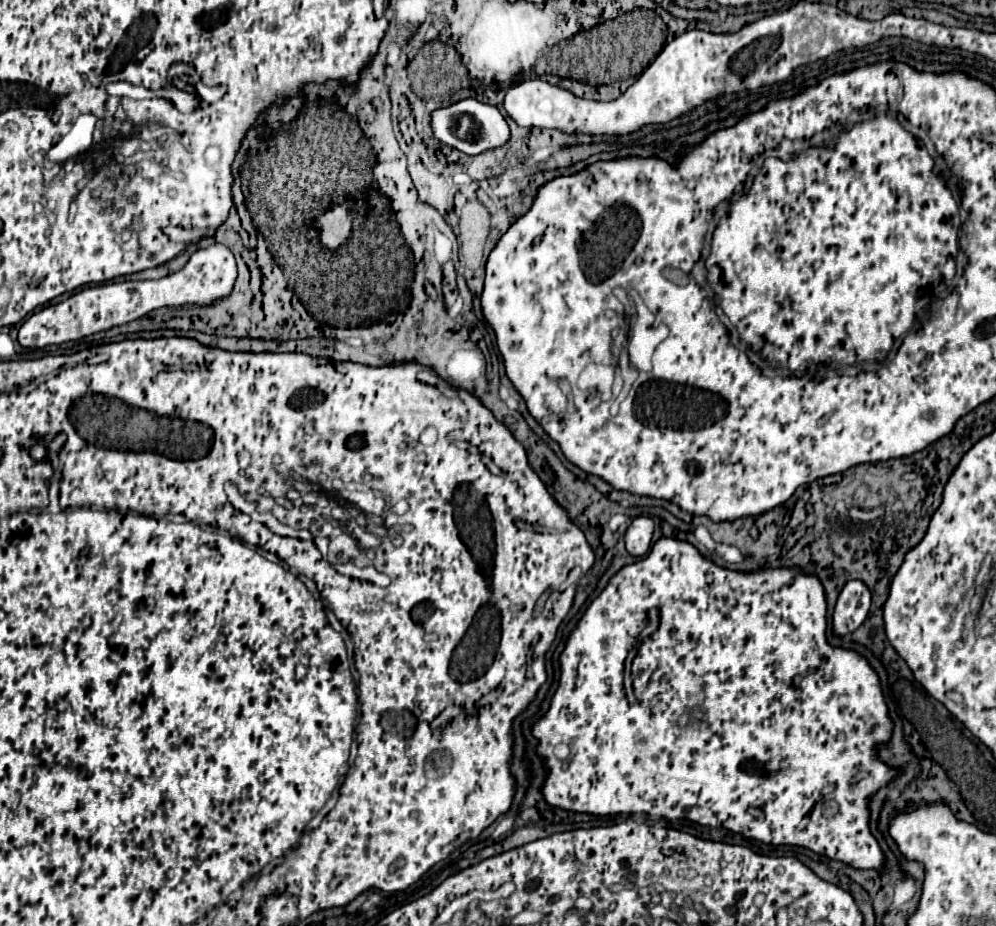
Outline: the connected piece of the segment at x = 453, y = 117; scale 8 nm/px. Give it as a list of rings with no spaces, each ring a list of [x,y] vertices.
[[[465,97],[457,103],[451,103],[447,107],[435,109],[431,113],[431,129],[437,141],[455,147],[467,155],[479,155],[485,149],[493,149],[499,147],[503,143],[507,143],[509,133],[507,133],[507,123],[503,119],[503,115],[499,113],[497,107],[481,103],[473,97]]]

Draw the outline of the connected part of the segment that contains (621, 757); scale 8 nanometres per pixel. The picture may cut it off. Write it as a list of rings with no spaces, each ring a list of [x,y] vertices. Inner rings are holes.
[[[661,537],[657,543],[653,543],[651,551],[643,559],[621,567],[613,575],[613,579],[597,595],[597,599],[591,601],[591,605],[579,619],[577,627],[569,633],[565,641],[565,649],[559,655],[561,661],[559,687],[551,699],[547,713],[531,727],[533,737],[539,741],[537,755],[543,759],[543,765],[547,769],[547,779],[541,787],[541,795],[545,803],[565,811],[591,813],[591,815],[647,813],[669,821],[683,819],[685,815],[689,821],[695,821],[699,825],[725,827],[749,839],[757,839],[769,845],[805,847],[817,855],[827,855],[829,859],[841,861],[853,869],[873,869],[881,873],[887,865],[887,859],[869,829],[869,815],[871,815],[869,799],[901,773],[901,769],[889,767],[879,757],[881,745],[889,743],[893,737],[893,719],[889,717],[889,709],[881,691],[881,679],[875,673],[875,669],[867,663],[867,659],[853,649],[831,647],[829,641],[825,639],[825,613],[827,613],[825,587],[817,575],[807,575],[799,567],[777,567],[777,569],[767,567],[751,573],[733,571],[727,567],[719,567],[711,559],[703,557],[699,549],[687,541]],[[649,607],[659,609],[659,627],[641,643],[639,655],[637,659],[633,659],[631,675],[633,675],[633,693],[637,701],[629,705],[623,689],[623,661],[629,649],[635,645],[637,633],[645,625],[645,609]],[[797,675],[803,677],[799,685],[795,685]],[[557,743],[569,743],[571,755],[567,761],[555,759],[553,747]],[[829,799],[837,803],[837,813],[833,815],[827,815],[823,811],[823,805]],[[805,815],[809,815],[809,823],[801,827]]]

